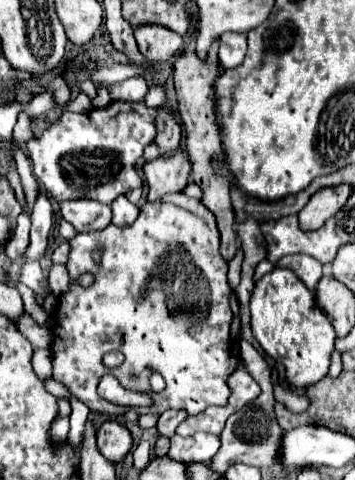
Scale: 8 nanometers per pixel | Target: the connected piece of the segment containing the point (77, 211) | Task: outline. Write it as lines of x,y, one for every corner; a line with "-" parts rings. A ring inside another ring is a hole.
70,199
60,203
62,217
74,225
78,233
100,231
110,225
110,207
94,199

